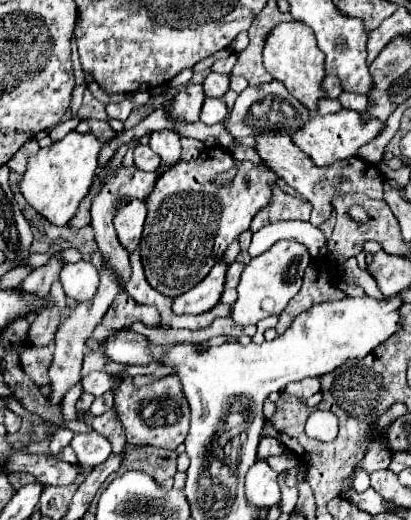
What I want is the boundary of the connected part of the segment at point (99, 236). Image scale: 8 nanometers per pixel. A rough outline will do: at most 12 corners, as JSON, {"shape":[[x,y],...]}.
{"shape":[[119,169],[91,205],[97,247],[111,259],[121,287],[131,277],[129,253],[113,217],[123,199],[145,199],[157,173]]}

